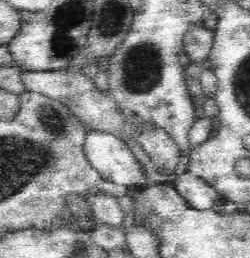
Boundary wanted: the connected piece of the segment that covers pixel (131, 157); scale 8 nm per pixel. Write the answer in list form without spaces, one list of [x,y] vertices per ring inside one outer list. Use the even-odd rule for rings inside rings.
[[[88,130],[84,150],[90,164],[96,168],[102,180],[114,182],[116,186],[124,186],[130,190],[148,184],[142,164],[138,162],[136,154],[128,148],[128,144],[122,140],[122,136],[114,132]]]

